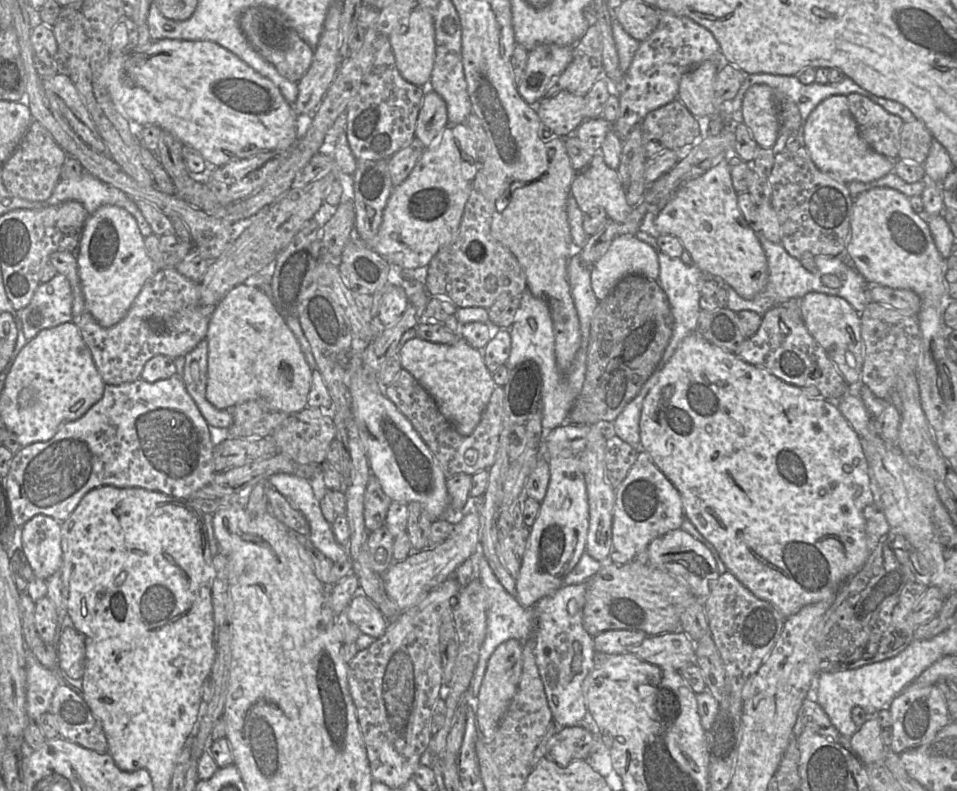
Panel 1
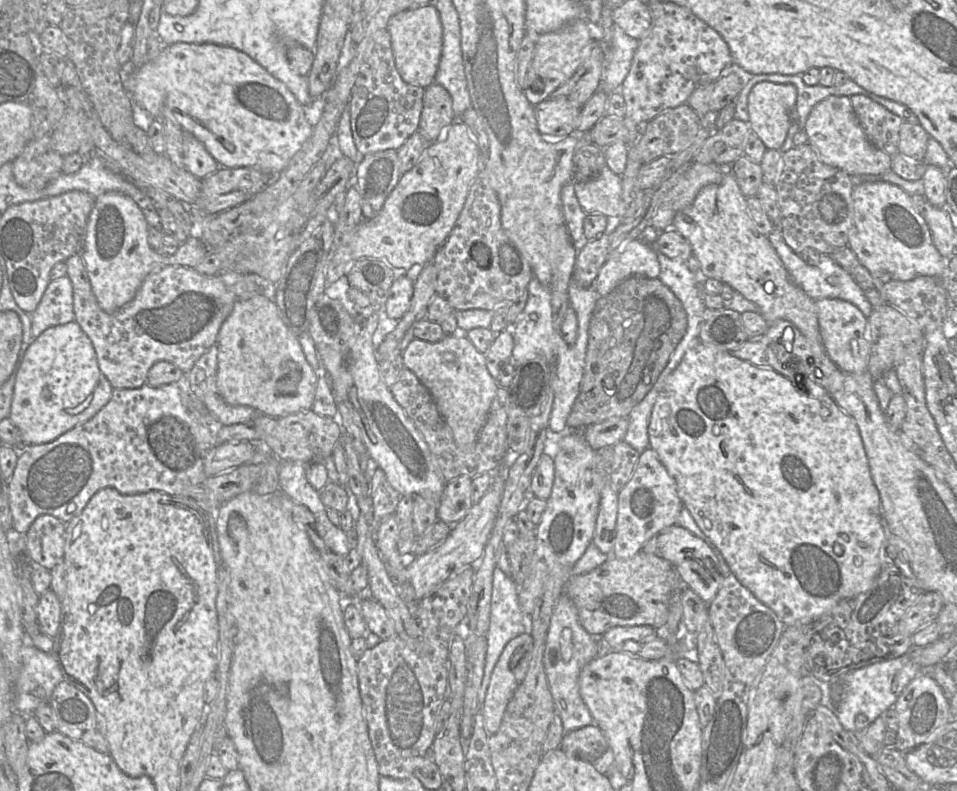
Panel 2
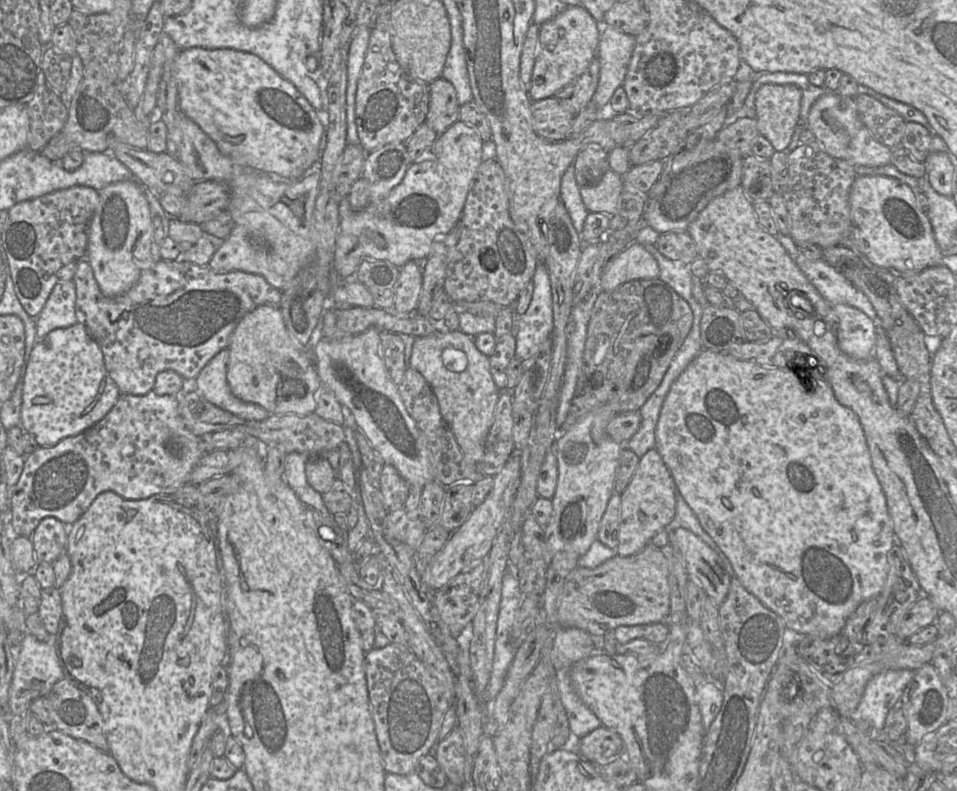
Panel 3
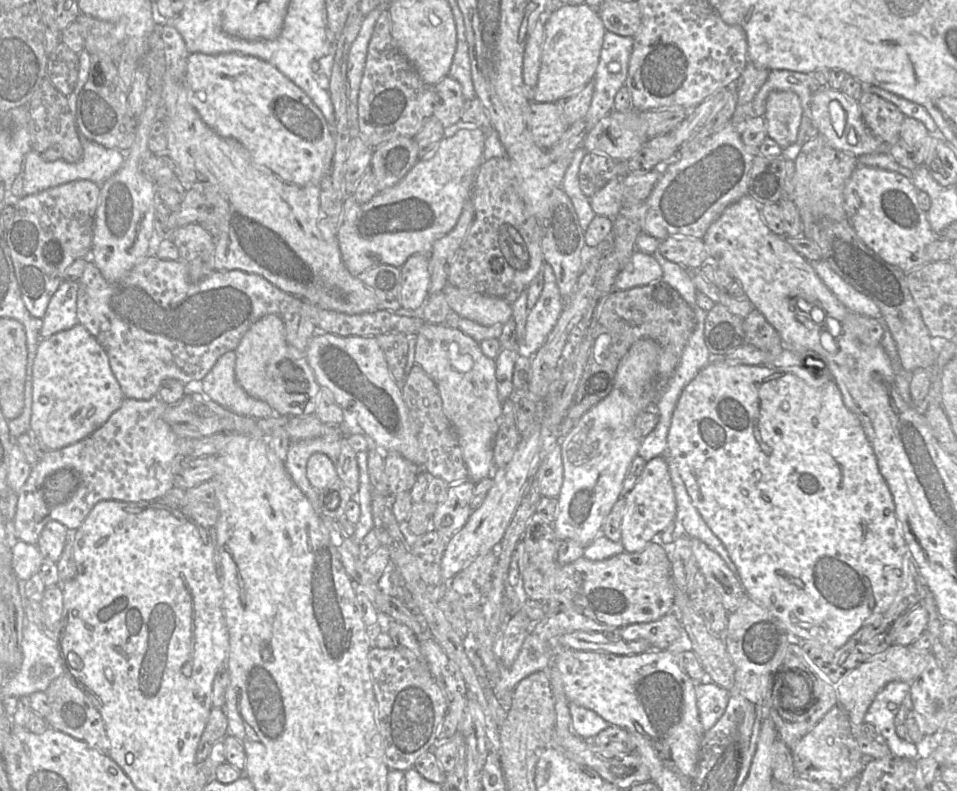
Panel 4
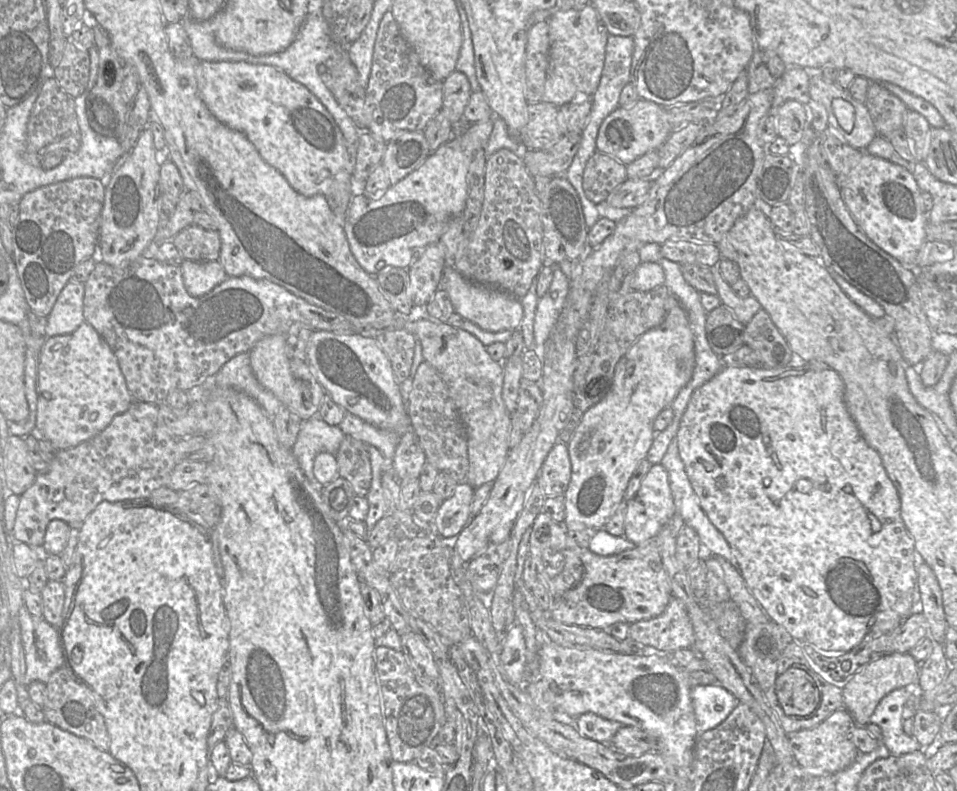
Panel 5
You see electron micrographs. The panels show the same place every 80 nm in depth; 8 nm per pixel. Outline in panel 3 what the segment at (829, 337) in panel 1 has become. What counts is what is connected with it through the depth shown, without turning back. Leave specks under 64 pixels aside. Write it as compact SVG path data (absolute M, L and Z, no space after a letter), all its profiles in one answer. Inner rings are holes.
M845 304L832 306L838 317L836 331L840 350L855 360L873 358L876 324L863 311Z

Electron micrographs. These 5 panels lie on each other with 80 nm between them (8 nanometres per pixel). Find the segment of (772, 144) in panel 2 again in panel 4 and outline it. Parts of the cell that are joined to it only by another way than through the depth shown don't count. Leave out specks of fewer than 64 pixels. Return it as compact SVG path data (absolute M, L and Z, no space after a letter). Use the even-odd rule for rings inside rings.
M771 91L766 99L764 118L767 121L767 136L784 150L797 141L802 118L807 115L803 111L799 96L792 91Z

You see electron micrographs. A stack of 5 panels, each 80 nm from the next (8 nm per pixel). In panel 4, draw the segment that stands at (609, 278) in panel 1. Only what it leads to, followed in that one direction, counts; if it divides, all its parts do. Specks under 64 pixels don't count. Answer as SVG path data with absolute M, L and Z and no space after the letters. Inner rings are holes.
M636 250L628 264L619 271L614 288L616 290L627 290L644 286L661 279L662 274L662 268L654 256Z

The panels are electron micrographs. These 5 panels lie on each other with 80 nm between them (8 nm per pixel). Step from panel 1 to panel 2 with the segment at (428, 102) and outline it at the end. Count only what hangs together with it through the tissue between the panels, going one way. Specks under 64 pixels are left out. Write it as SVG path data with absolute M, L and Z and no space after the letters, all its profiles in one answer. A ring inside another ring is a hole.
M435 82L426 87L418 132L432 143L442 136L456 119L450 93Z

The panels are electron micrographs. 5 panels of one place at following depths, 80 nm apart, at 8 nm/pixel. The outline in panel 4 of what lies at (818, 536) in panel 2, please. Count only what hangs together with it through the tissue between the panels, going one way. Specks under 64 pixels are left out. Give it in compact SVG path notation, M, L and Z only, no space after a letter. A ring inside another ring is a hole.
M711 360L678 399L668 431L666 455L675 462L693 505L725 546L747 595L779 620L792 640L817 640L840 648L869 618L881 616L889 609L899 590L903 558L909 550L876 457L858 419L844 405L831 374L819 375L815 369L800 366L765 367Z

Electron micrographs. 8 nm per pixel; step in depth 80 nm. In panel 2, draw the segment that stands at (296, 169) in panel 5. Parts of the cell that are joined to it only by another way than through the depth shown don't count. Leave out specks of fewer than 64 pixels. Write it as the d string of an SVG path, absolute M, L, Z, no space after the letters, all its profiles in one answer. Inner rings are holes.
M189 43L164 45L160 54L155 59L146 62L137 70L134 70L131 61L122 66L121 79L133 102L147 110L156 119L160 118L162 115L173 116L184 131L191 133L205 146L220 167L253 167L272 175L278 175L287 167L290 160L299 151L303 143L310 137L313 130L313 126L305 118L303 106L298 103L289 89L247 54L230 47L219 46L216 44Z

